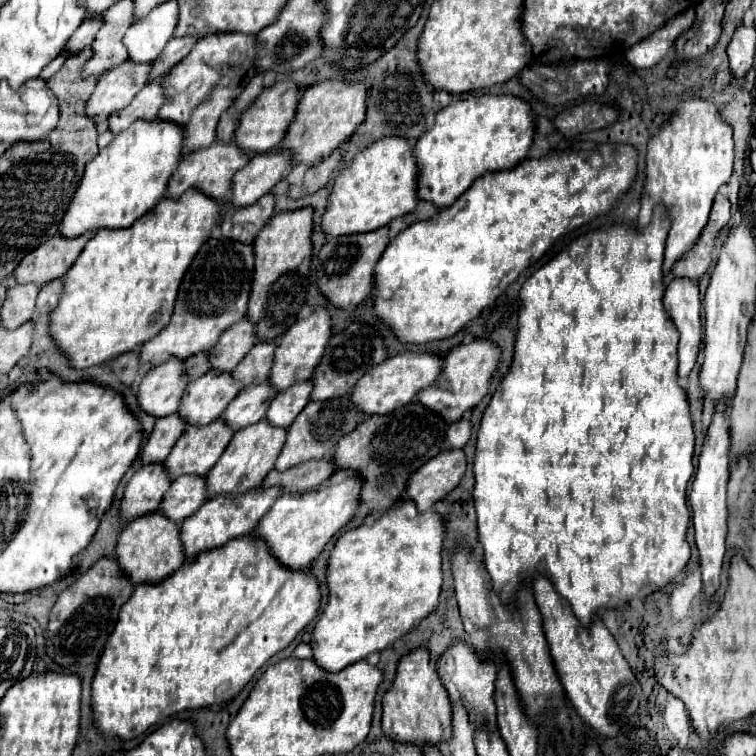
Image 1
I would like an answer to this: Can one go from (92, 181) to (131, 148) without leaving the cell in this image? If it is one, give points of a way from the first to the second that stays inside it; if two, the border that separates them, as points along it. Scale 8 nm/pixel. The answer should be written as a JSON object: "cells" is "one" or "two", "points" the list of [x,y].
{"cells":"one","points":[[127,160]]}

